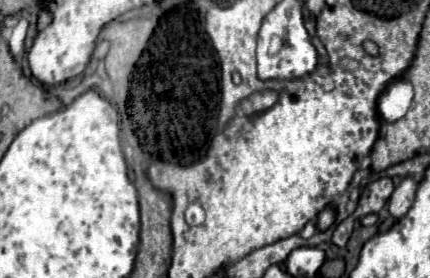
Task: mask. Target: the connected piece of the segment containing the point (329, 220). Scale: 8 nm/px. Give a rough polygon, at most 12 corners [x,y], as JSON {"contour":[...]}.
{"contour":[[327,206],[315,222],[319,232],[333,226],[337,214]]}

